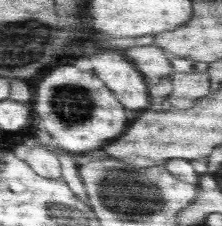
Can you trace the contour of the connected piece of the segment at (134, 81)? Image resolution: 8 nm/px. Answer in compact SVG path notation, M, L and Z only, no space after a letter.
M99 52L95 56L83 56L74 60L75 65L81 71L91 70L105 82L107 88L111 88L121 104L127 110L135 110L135 114L149 106L147 88L143 82L143 76L133 68L133 62L119 56L121 52Z

